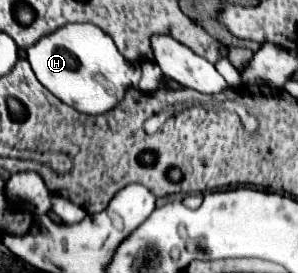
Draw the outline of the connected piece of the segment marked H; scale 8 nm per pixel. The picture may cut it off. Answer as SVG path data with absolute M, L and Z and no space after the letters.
M65 24L59 30L39 38L33 46L27 48L27 60L37 76L37 80L59 100L63 100L65 104L73 106L75 110L83 112L83 114L103 114L107 110L111 110L115 104L119 104L125 96L125 92L133 86L137 88L139 78L137 74L141 72L137 66L129 64L117 50L115 42L111 40L111 36L107 36L101 28L93 26L93 24Z

